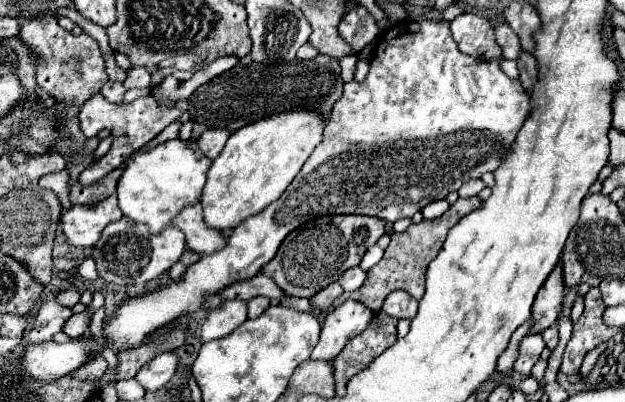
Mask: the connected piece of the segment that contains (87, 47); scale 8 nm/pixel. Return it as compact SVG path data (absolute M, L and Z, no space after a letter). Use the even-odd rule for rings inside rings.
M17 17L17 21L19 21L19 39L23 39L31 47L31 51L37 53L39 61L43 61L37 67L37 85L41 89L45 89L57 101L67 101L75 105L83 105L87 97L99 93L99 89L107 81L107 73L103 55L93 37L89 37L85 31L73 35L71 31L61 29L55 17L39 17L39 19ZM71 57L79 61L77 63L67 61Z

